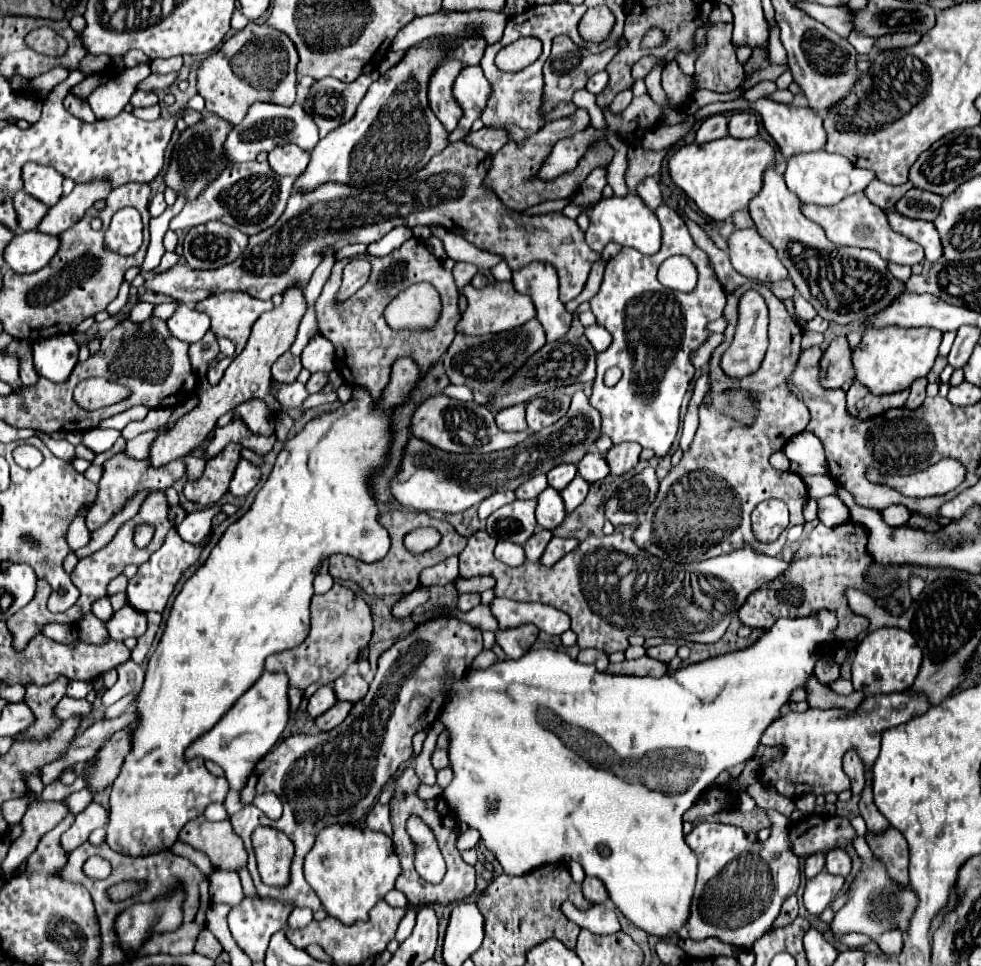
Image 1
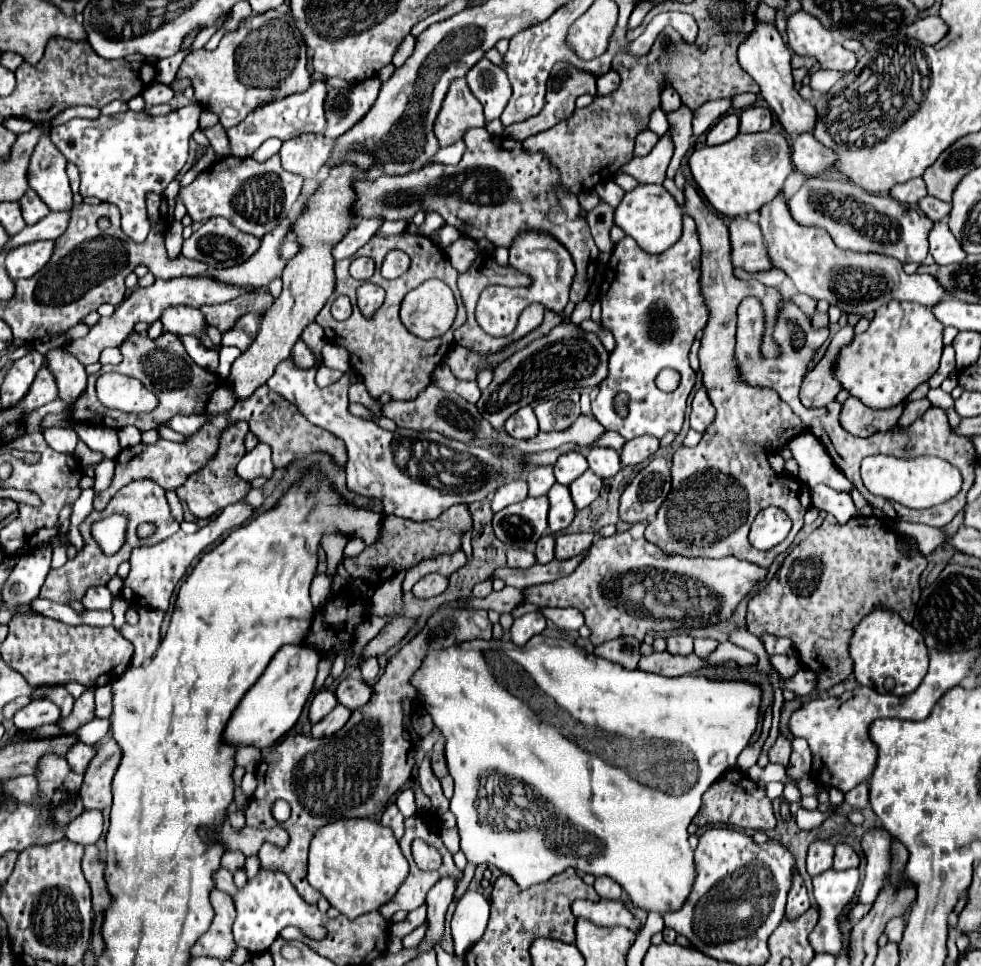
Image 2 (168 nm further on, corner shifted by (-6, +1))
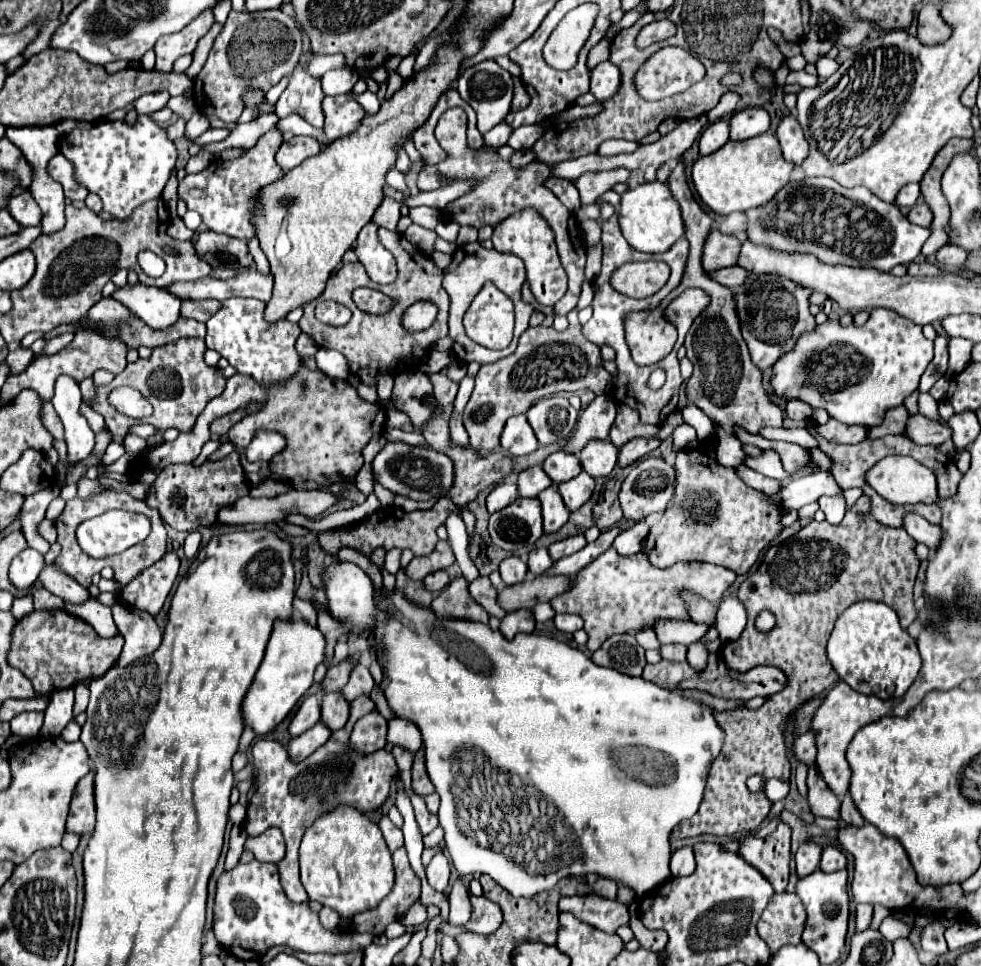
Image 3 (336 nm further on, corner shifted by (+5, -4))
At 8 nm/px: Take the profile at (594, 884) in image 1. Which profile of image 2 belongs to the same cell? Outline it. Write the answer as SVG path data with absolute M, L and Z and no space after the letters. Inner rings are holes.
M598 876L594 882L596 892L600 894L600 898L610 898L610 900L618 900L622 896L622 886L618 882L614 882L608 876Z

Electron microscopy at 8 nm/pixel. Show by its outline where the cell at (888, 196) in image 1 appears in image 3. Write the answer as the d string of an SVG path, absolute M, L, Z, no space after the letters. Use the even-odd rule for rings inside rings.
M909 183L897 193L895 205L899 205L899 207L913 207L917 203L917 199L919 199L919 185L917 183Z

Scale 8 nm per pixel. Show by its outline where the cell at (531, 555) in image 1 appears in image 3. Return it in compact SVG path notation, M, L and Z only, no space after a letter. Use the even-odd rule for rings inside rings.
M537 547L529 553L529 561L527 561L527 567L529 567L529 573L539 577L543 571L547 571L549 567L553 565L549 553L547 553L547 547Z

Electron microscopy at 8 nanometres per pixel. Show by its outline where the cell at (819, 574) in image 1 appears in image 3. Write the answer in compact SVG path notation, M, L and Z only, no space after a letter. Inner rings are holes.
M861 497L839 525L811 521L795 537L769 547L759 569L741 583L737 597L745 605L747 627L737 641L721 647L721 657L727 667L735 671L749 671L755 665L779 667L787 675L787 687L779 695L771 695L761 709L741 713L715 711L715 717L725 731L725 745L719 759L711 765L699 811L675 827L675 837L683 839L701 833L735 835L757 829L767 817L771 803L763 793L751 793L745 781L753 773L761 773L765 779L775 777L789 781L791 765L783 741L783 721L799 703L839 681L839 675L827 659L827 641L837 617L847 607L863 599L881 601L899 615L903 629L915 621L913 583L919 561L913 547L917 543L905 529L875 523L871 517L859 521L859 511L869 513L867 497ZM761 611L771 611L775 615L775 627L771 631L763 633L755 627Z

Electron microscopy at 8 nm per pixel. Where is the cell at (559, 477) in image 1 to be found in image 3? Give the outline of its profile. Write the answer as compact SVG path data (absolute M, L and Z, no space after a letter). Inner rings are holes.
M559 451L559 453L551 453L545 459L543 471L551 477L551 481L555 485L559 485L559 483L565 483L565 481L577 477L581 473L581 463L577 457Z

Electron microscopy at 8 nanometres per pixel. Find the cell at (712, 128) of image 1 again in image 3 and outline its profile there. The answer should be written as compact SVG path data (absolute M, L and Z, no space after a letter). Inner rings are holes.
M719 119L711 123L699 139L699 151L701 155L711 155L719 147L723 147L729 141L729 123L725 119Z

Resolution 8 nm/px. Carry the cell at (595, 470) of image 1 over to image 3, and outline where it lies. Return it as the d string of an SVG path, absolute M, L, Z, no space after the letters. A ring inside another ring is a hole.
M591 441L587 447L579 453L581 467L585 473L589 473L593 479L605 477L613 471L617 463L617 447L611 445L611 441Z

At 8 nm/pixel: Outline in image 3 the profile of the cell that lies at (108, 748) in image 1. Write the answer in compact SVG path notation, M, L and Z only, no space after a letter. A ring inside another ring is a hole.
M91 769L79 783L73 793L69 817L67 817L67 831L73 833L91 833L95 829L95 795L93 795L93 781L95 771Z

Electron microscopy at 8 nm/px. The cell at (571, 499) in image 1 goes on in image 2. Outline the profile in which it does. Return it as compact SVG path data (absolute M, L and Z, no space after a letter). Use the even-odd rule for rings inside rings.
M586 470L580 478L576 478L570 484L570 492L572 492L572 500L576 508L582 510L588 504L592 504L598 498L600 488L602 488L602 478L598 478L592 470Z

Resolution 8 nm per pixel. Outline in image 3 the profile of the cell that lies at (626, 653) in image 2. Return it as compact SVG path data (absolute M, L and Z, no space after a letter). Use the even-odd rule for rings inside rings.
M623 633L609 637L595 653L591 653L591 659L595 665L611 667L625 675L639 677L645 667L643 653L645 651L637 645L635 637L631 633Z

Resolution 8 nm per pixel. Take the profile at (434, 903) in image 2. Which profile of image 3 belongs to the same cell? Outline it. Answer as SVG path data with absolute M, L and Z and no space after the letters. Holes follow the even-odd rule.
M437 853L437 855L431 859L431 863L427 865L425 871L427 871L427 883L429 883L435 891L443 893L445 887L447 887L447 883L449 883L449 871L451 871L447 857L445 857L443 853Z

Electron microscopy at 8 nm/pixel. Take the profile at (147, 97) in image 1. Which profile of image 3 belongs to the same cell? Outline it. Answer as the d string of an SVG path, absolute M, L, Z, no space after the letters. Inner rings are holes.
M147 93L147 95L139 97L139 99L135 99L133 107L135 107L135 111L139 115L149 115L149 113L165 107L167 101L169 101L169 95L167 93Z

